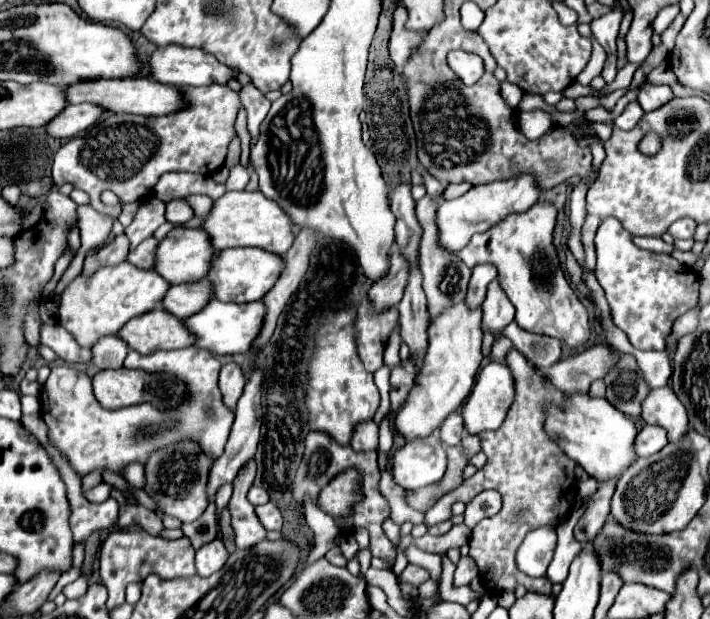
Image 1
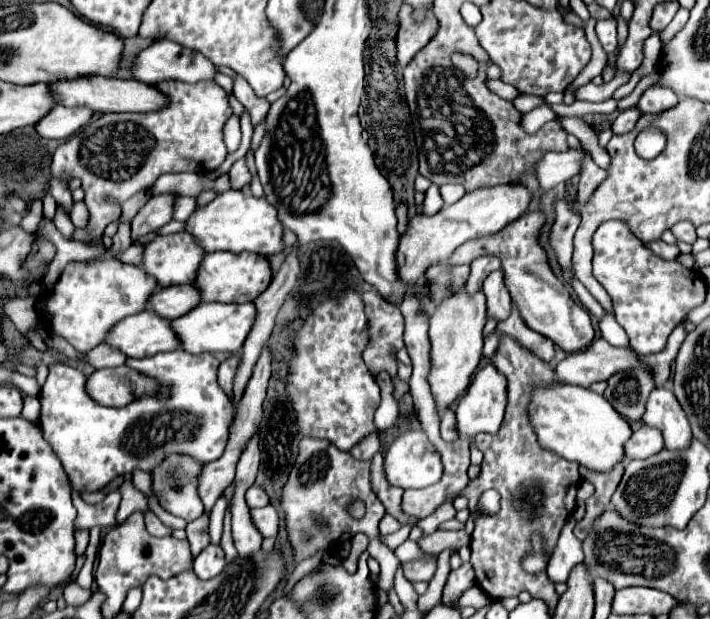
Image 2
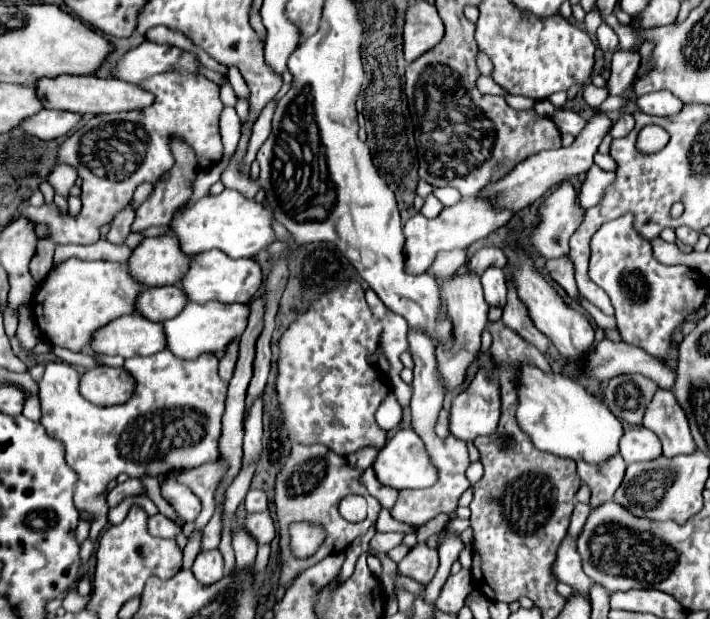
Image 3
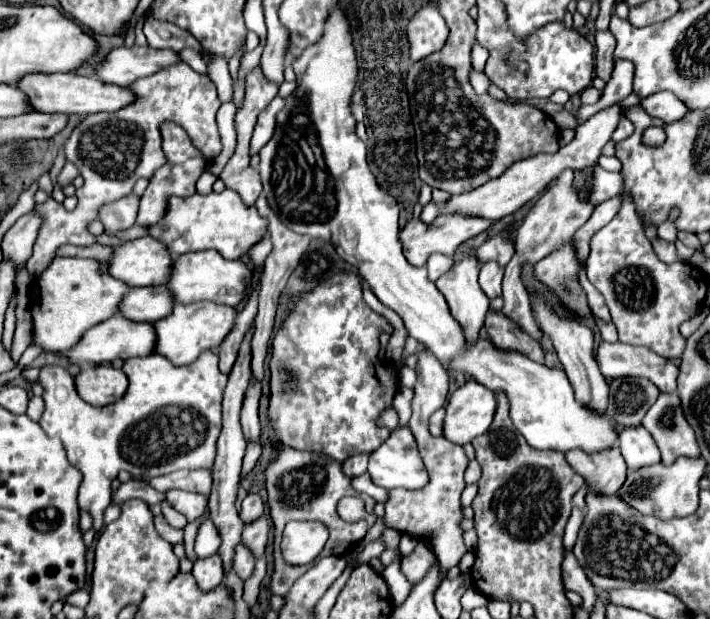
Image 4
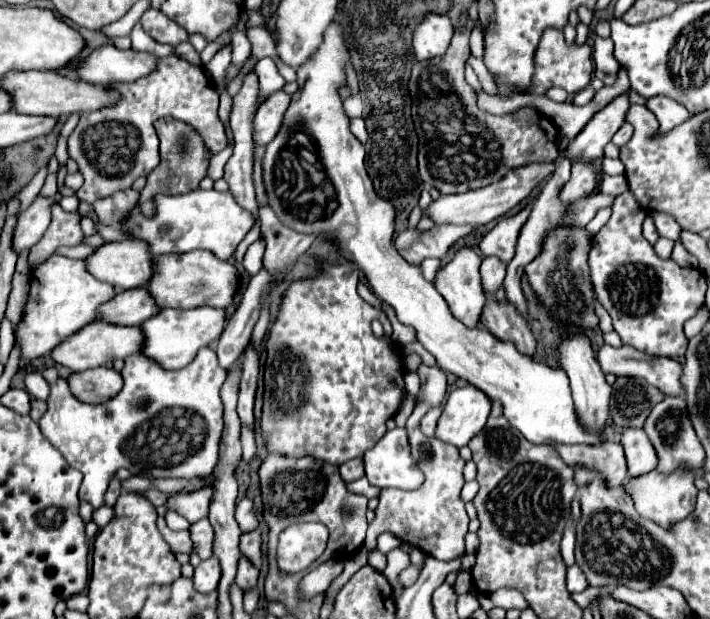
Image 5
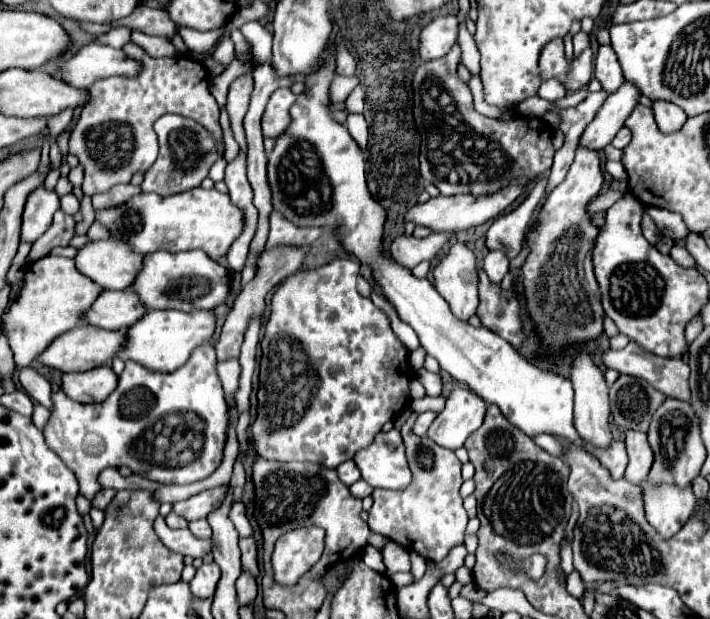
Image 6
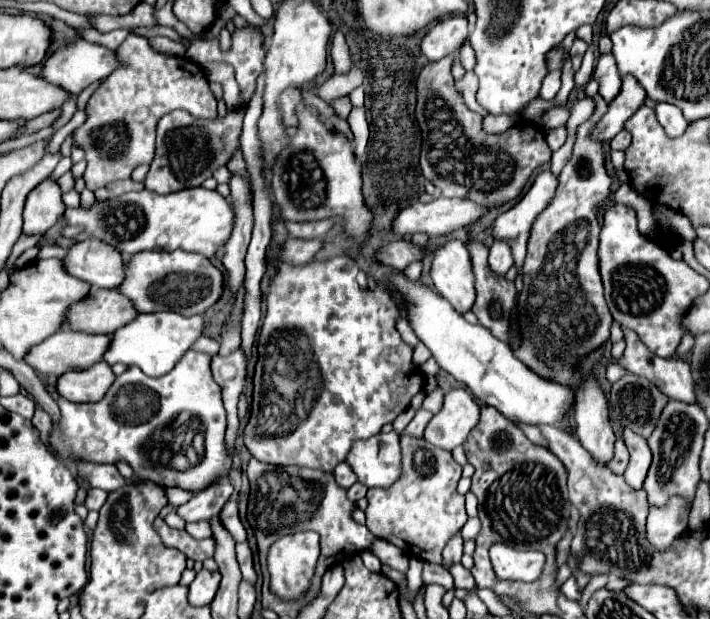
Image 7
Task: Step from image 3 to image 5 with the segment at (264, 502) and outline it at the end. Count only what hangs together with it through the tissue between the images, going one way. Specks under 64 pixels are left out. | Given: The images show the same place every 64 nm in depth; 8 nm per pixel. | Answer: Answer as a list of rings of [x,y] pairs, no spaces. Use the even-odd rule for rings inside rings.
[[[244,498],[242,502],[236,504],[236,522],[240,524],[242,532],[252,532],[258,528],[258,520],[254,514],[254,506],[248,498]]]

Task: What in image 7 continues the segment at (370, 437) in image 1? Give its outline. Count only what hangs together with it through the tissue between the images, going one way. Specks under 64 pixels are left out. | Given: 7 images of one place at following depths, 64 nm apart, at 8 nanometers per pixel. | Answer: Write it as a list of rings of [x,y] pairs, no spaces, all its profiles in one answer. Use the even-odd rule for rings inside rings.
[[[340,462],[336,468],[334,468],[334,478],[336,478],[336,484],[340,484],[340,488],[350,488],[354,482],[356,482],[356,474],[350,470],[350,466],[346,462]]]

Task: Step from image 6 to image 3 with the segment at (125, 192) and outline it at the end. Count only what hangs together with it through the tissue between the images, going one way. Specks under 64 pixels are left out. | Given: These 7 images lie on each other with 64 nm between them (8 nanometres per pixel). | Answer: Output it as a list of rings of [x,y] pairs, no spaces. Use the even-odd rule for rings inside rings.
[[[128,202],[126,206],[124,206],[124,210],[120,210],[114,218],[112,218],[112,222],[110,222],[110,232],[108,232],[108,240],[116,240],[116,244],[122,244],[124,242],[124,238],[130,234],[130,226],[132,226],[132,222],[134,222],[134,216],[136,216],[136,210],[134,210],[134,206]]]

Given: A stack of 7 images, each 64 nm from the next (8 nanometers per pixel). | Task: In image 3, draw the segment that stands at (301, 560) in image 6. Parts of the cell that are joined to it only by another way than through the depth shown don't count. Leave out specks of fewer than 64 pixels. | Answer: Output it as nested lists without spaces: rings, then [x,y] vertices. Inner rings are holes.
[[[290,524],[290,550],[294,558],[310,558],[324,542],[324,528],[318,524]]]

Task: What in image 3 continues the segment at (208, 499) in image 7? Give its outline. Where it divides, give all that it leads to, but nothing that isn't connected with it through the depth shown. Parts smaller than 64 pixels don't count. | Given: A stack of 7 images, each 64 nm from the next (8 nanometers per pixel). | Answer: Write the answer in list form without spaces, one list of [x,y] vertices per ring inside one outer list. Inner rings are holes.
[[[168,478],[162,486],[162,496],[174,506],[174,510],[184,516],[186,522],[192,522],[200,510],[202,510],[202,504],[200,504],[200,498],[188,490],[186,486],[178,486],[174,482],[174,478]]]

